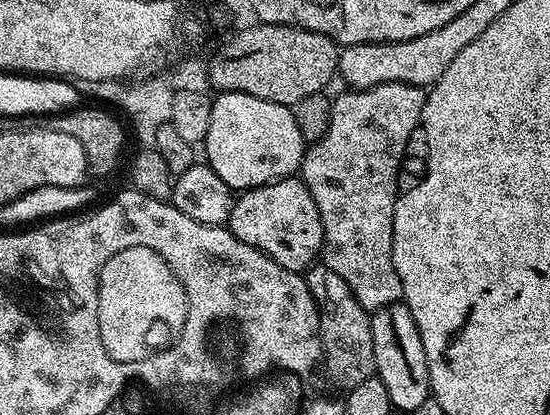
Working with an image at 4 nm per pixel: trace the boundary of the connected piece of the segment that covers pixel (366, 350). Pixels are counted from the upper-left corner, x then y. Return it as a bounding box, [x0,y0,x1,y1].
[306,265,376,389]

